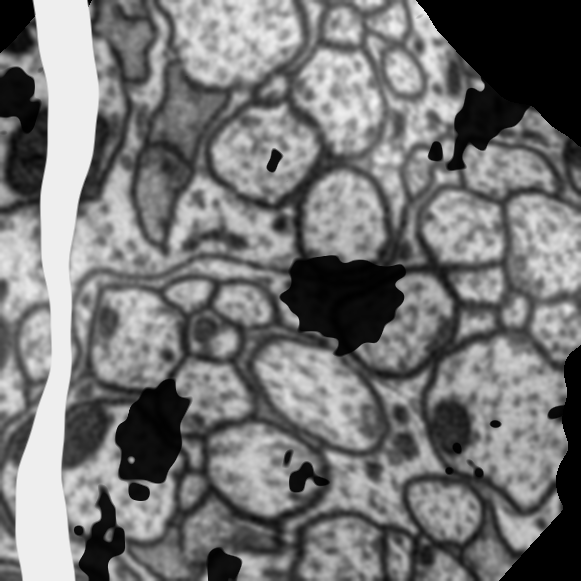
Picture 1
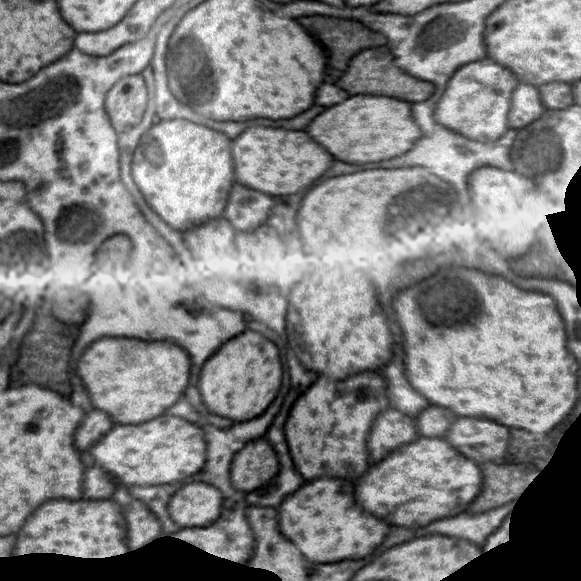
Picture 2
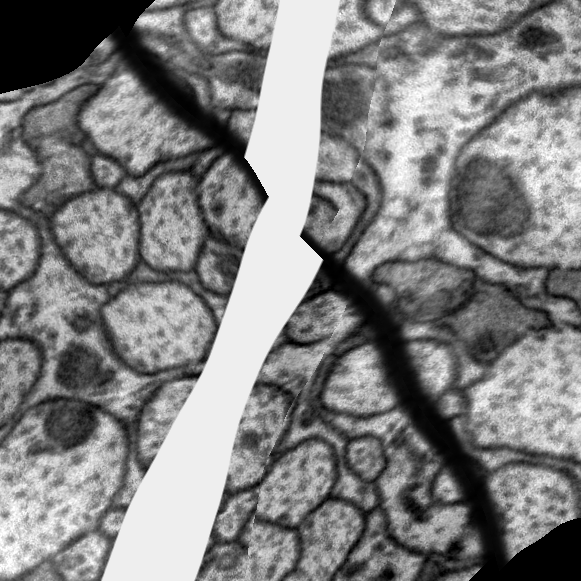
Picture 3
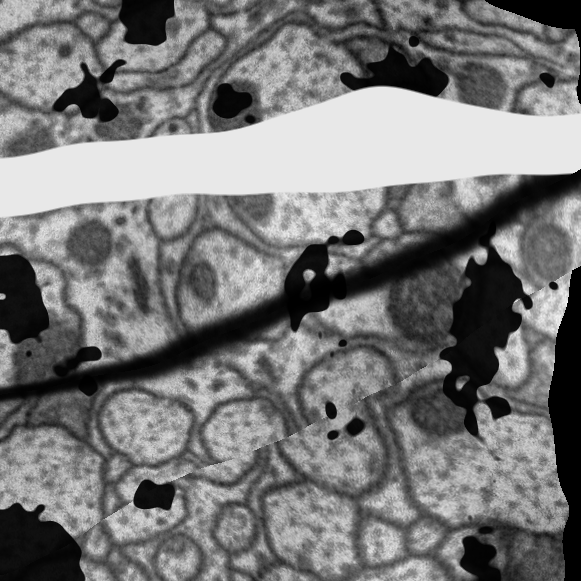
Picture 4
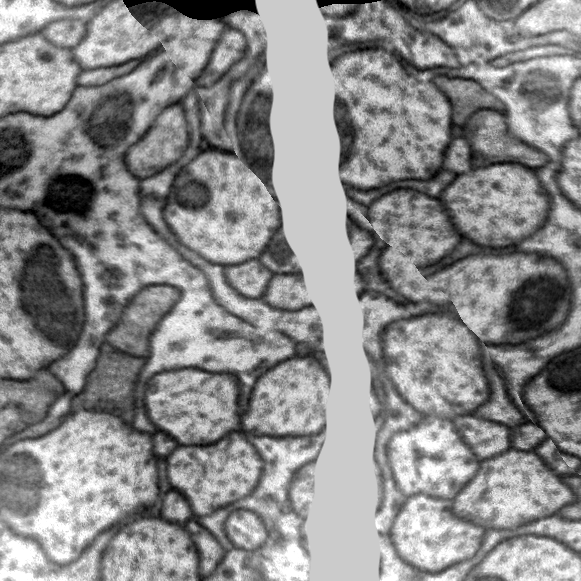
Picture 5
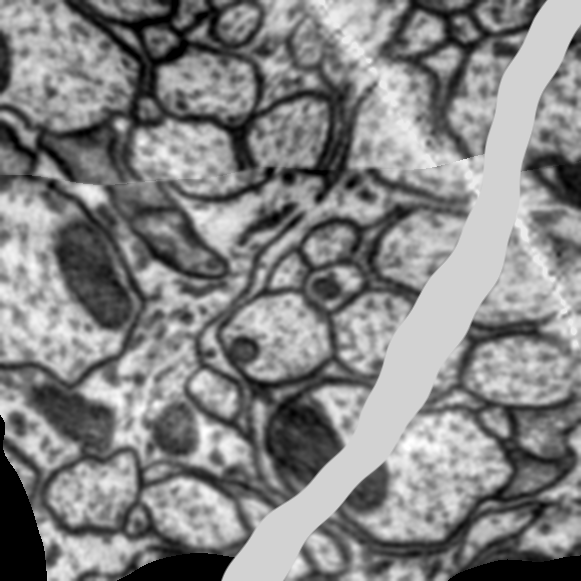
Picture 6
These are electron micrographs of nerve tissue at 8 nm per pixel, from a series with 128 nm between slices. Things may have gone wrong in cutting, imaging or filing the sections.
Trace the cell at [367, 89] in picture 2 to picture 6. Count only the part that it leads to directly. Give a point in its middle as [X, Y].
[538, 434]

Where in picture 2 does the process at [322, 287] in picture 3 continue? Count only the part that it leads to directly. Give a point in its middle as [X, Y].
[243, 208]

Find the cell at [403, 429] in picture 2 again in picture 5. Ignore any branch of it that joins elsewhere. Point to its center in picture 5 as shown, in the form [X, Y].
[486, 440]

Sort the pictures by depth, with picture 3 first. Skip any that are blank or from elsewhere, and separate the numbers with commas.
3, 1, 6, 5, 4, 2

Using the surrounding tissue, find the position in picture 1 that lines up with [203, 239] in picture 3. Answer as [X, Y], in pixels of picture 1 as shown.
[189, 360]

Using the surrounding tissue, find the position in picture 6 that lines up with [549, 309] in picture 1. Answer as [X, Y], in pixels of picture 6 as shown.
[482, 11]

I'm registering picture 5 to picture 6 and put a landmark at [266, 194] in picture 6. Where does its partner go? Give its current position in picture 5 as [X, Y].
[229, 357]

